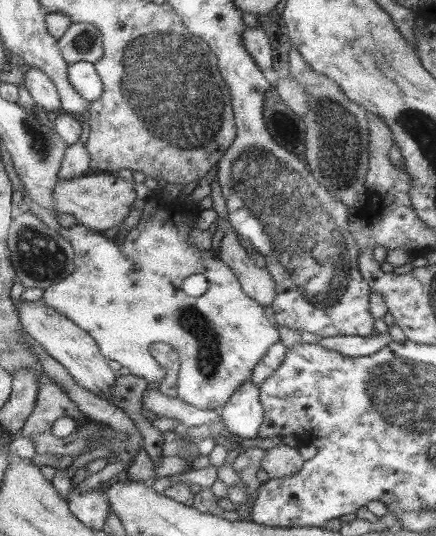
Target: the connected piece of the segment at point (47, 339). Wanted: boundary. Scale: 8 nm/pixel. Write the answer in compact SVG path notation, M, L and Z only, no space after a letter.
M19 301L18 316L24 332L45 348L49 356L62 364L80 387L107 398L112 403L106 392L114 387L117 377L109 367L108 359L99 352L97 343L87 331L67 320L63 314L59 314L45 303Z

